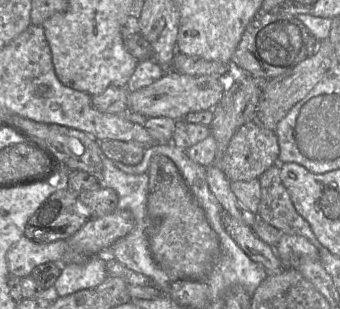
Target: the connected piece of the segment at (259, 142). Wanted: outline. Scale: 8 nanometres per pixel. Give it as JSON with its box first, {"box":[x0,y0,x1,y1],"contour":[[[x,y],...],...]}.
{"box":[222,118,279,181],"contour":[[[255,118],[233,135],[222,159],[222,171],[232,181],[258,179],[279,159],[278,137]]]}

